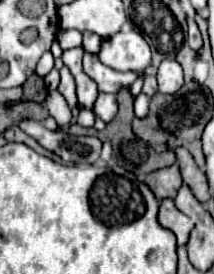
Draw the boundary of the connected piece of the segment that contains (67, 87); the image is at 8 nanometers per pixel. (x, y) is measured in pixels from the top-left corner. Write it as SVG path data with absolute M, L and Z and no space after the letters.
M67 66L61 68L61 84L59 84L59 92L63 94L63 98L67 100L67 104L77 104L77 96L75 96L75 80L69 72Z

